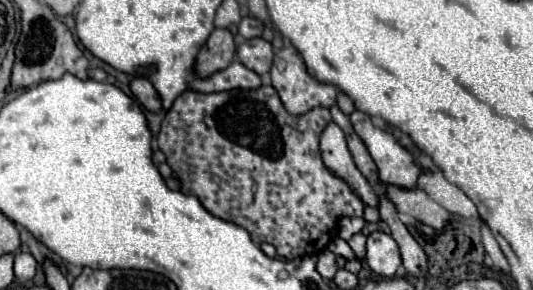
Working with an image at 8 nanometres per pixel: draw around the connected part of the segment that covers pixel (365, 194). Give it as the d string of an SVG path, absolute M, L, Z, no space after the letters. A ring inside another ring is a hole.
M329 123L327 129L323 131L323 135L321 135L321 155L323 155L323 161L325 161L327 169L331 169L331 173L335 173L335 177L343 177L343 181L347 181L351 191L365 205L377 207L379 199L373 193L369 181L355 167L353 157L351 157L349 149L347 149L345 133L339 129L339 125Z

